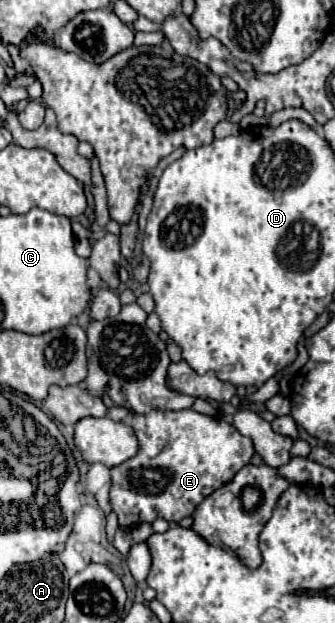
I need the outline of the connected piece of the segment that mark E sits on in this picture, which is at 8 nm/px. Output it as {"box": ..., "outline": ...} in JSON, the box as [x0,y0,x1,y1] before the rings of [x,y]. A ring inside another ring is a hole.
{"box":[109,409,255,529],"outline":[[[153,409],[149,415],[133,415],[131,427],[139,439],[139,451],[133,459],[111,467],[109,489],[111,509],[117,513],[119,525],[127,529],[153,523],[159,517],[169,523],[189,517],[207,495],[223,487],[255,453],[253,441],[243,437],[231,421],[201,415],[193,409]]]}

